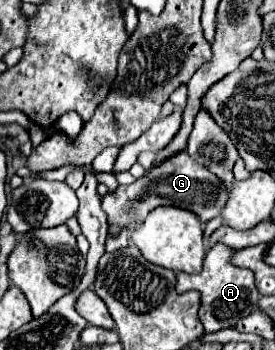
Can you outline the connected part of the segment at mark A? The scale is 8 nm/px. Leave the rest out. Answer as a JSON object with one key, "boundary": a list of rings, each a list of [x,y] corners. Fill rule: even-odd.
{"boundary":[[[216,243],[204,259],[204,267],[200,275],[190,275],[190,273],[178,273],[176,275],[176,289],[178,293],[198,289],[202,293],[202,307],[200,307],[200,321],[204,325],[206,333],[220,331],[224,327],[236,325],[242,317],[248,317],[256,307],[258,307],[258,289],[254,285],[254,273],[250,269],[240,269],[232,263],[232,255],[236,249],[226,247],[224,243]]]}

